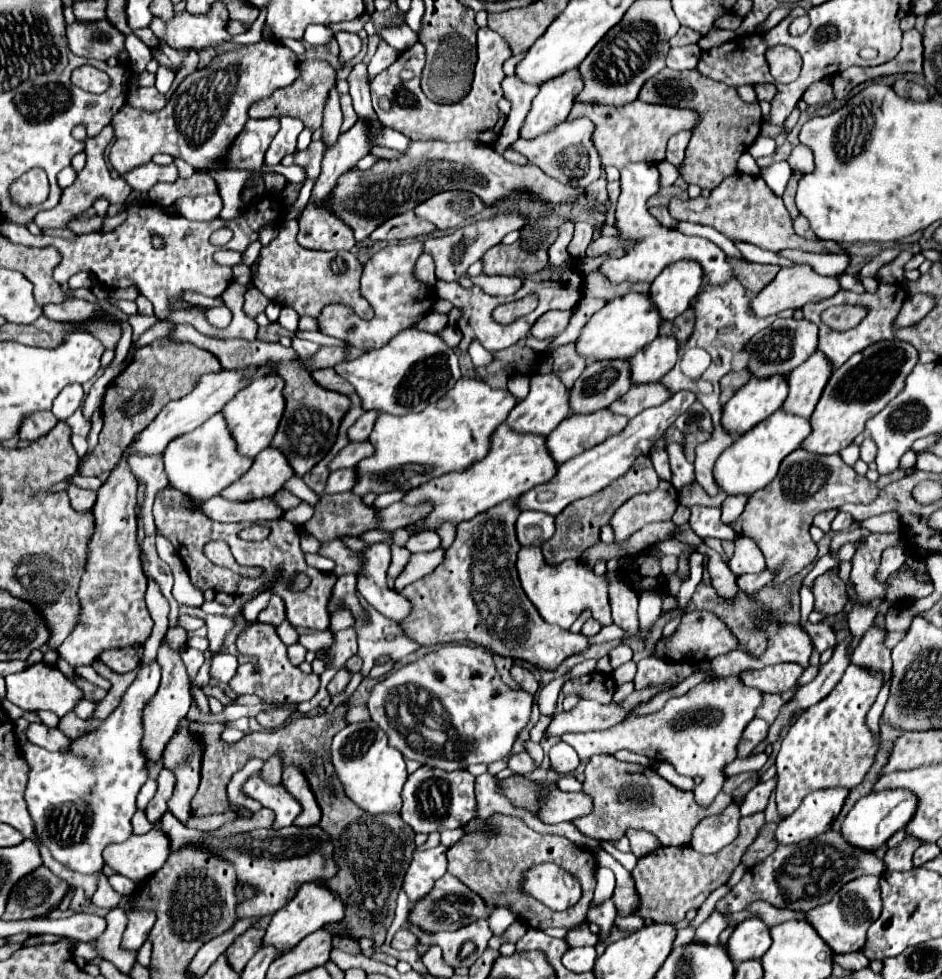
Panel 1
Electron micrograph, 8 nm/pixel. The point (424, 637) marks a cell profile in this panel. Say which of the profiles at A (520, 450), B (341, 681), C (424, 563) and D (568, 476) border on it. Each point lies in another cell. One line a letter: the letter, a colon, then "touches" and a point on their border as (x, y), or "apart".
A: touches (486, 510)
B: apart
C: touches (426, 574)
D: touches (515, 506)

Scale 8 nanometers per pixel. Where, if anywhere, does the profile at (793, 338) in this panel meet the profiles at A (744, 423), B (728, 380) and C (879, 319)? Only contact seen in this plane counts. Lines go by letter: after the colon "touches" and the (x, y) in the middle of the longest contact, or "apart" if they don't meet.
A: touches (769, 376)
B: touches (748, 370)
C: touches (817, 328)

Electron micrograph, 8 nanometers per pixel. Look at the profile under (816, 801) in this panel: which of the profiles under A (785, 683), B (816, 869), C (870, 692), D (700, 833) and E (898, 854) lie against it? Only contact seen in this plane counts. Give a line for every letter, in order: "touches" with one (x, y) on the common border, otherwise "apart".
A: apart
B: touches (805, 839)
C: touches (812, 792)
D: apart
E: apart

